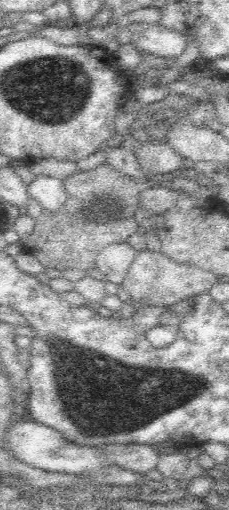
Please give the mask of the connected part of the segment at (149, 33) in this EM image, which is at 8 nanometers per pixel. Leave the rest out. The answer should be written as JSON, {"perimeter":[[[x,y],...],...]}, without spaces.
{"perimeter":[[[135,22],[128,30],[130,41],[138,50],[154,56],[177,58],[187,45],[187,37],[180,31],[165,29],[159,23],[145,24]]]}

